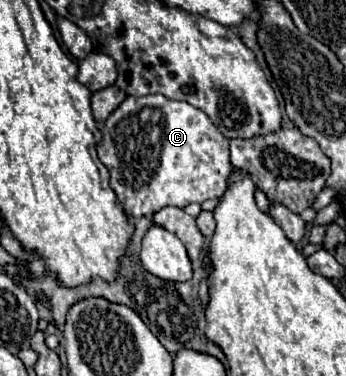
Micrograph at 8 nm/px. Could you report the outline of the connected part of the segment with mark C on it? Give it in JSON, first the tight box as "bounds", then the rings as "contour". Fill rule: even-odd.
{"bounds":[96,95,234,219],"contour":[[[164,95],[126,97],[126,99],[116,107],[116,111],[106,119],[106,123],[104,123],[104,127],[102,127],[102,141],[98,143],[96,151],[98,151],[98,159],[100,159],[100,161],[106,165],[106,169],[110,171],[110,185],[112,185],[112,189],[114,189],[114,193],[116,193],[118,205],[126,211],[128,217],[148,217],[148,219],[152,219],[154,213],[158,213],[162,207],[168,207],[168,205],[184,209],[184,207],[190,205],[190,203],[202,203],[202,201],[206,201],[206,199],[218,199],[218,197],[224,195],[224,191],[226,191],[226,187],[228,187],[228,177],[230,177],[232,171],[234,171],[234,167],[232,167],[232,163],[230,163],[230,157],[228,157],[228,139],[212,125],[212,121],[208,119],[208,115],[206,115],[204,111],[200,111],[200,109],[196,109],[196,107],[192,107],[192,105],[188,105],[186,101],[172,101],[172,99],[164,97]]]}

